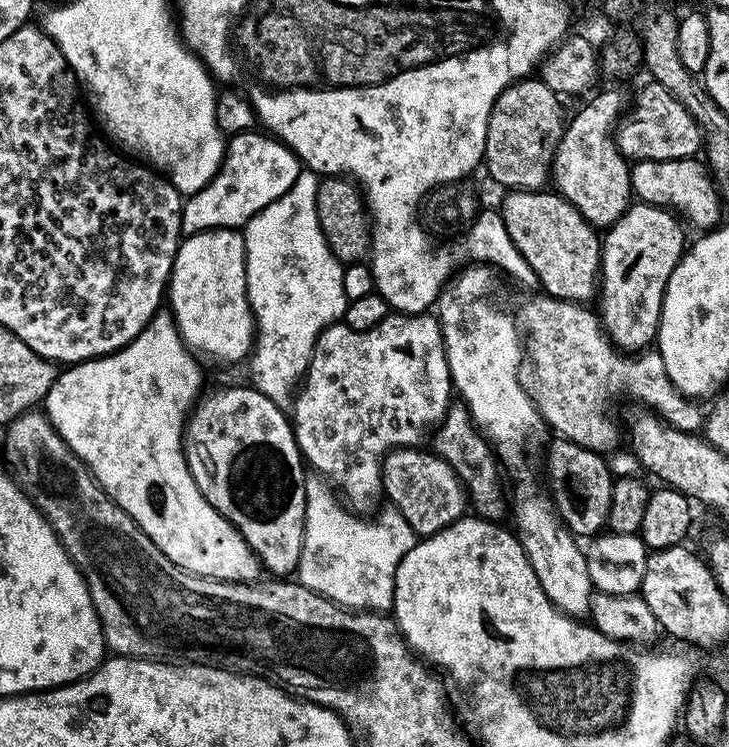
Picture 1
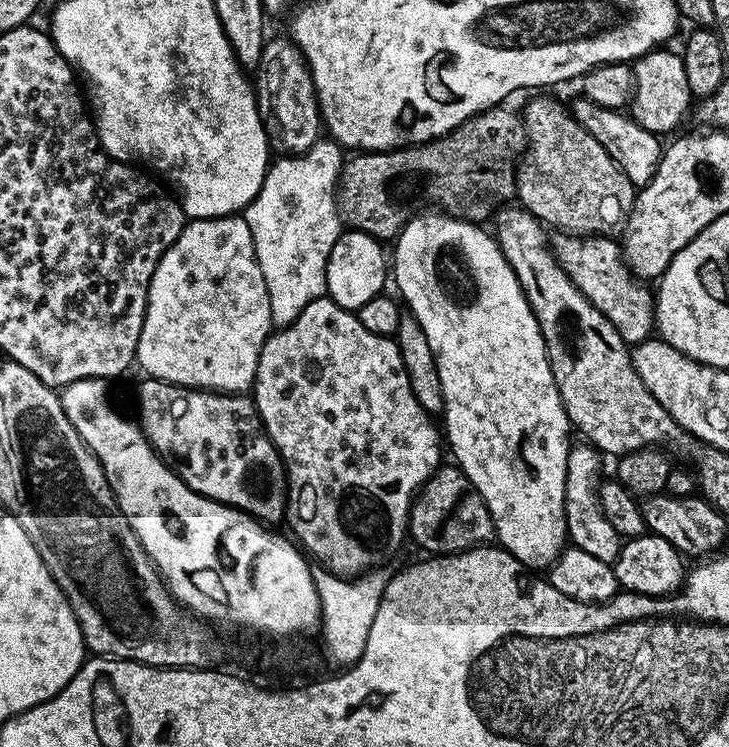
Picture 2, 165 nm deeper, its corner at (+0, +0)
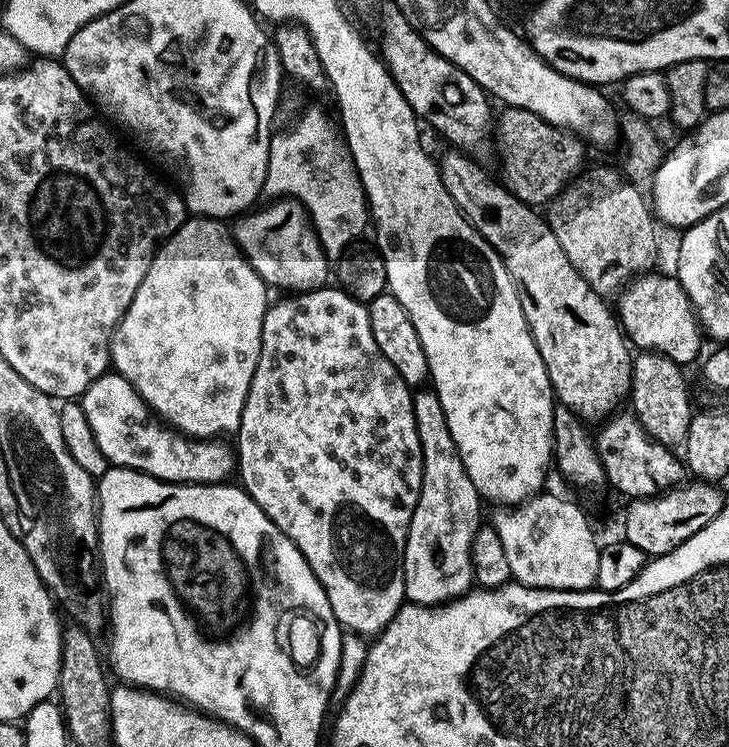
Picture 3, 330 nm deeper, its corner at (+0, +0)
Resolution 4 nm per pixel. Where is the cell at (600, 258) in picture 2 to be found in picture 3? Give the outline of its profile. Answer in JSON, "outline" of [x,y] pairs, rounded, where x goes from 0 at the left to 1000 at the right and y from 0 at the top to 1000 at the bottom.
{"outline":[[[894,368],[874,369],[871,375],[863,375],[856,382],[844,403],[846,407],[842,407],[848,432],[857,451],[871,465],[874,461],[874,467],[909,471],[911,477],[925,486],[944,490],[960,471],[960,450],[963,451],[960,430],[955,427],[947,399],[926,368]]]}

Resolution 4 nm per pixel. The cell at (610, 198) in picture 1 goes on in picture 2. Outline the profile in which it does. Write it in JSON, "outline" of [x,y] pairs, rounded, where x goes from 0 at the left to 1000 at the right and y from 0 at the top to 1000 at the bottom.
{"outline":[[[896,67],[877,75],[866,87],[872,100],[872,124],[867,129],[864,154],[875,169],[901,179],[922,177],[933,166],[938,149],[951,138],[952,130],[941,110],[941,88],[931,68]]]}

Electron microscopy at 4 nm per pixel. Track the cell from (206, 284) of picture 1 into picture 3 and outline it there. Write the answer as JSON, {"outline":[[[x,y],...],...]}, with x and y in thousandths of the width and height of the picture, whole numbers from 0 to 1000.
{"outline":[[[265,288],[262,292],[254,293],[252,301],[219,328],[213,345],[206,351],[206,361],[200,361],[200,372],[195,372],[195,383],[189,383],[189,394],[184,394],[173,420],[154,444],[152,491],[178,510],[187,526],[196,533],[204,548],[226,569],[270,589],[307,586],[311,585],[311,578],[328,580],[332,549],[337,544],[343,511],[348,506],[348,495],[354,490],[354,479],[357,478],[359,431],[370,406],[369,382],[364,380],[362,373],[351,365],[348,356],[343,356],[343,351],[324,327],[324,317],[316,309],[314,301],[311,305],[307,300],[311,299],[306,293],[288,289]]]}

